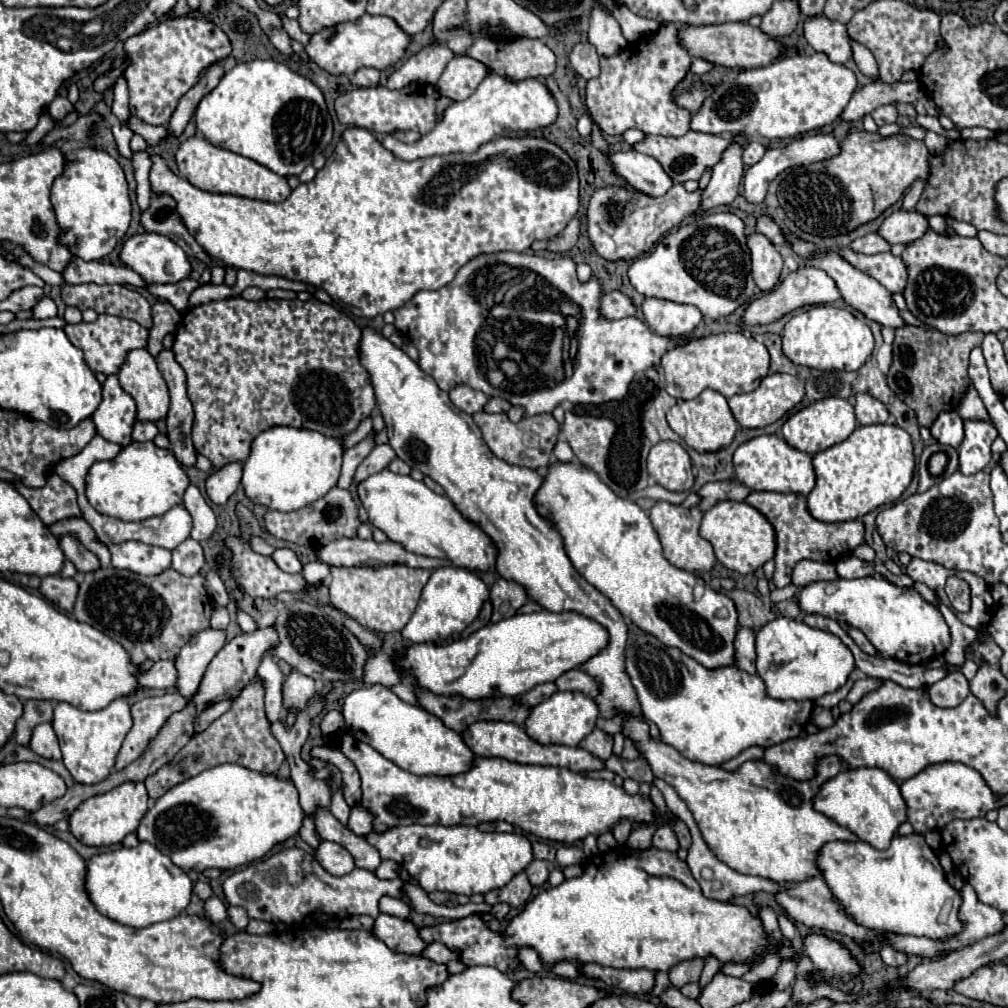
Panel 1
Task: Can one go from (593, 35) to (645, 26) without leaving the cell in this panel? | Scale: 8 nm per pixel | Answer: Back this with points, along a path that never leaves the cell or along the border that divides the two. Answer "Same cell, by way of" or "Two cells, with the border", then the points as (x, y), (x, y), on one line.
Two cells, with the border (611, 8), (614, 18), (616, 18), (618, 24), (620, 24), (621, 26), (621, 31), (624, 35), (624, 38), (629, 43)

